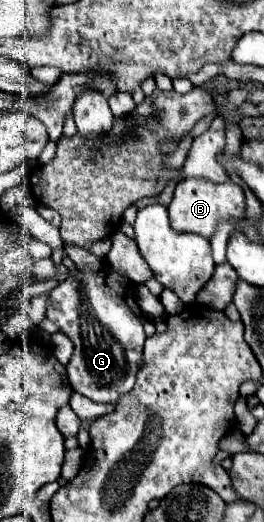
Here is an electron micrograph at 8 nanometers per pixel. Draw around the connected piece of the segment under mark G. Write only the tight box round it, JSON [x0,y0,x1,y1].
[46,268,146,404]

